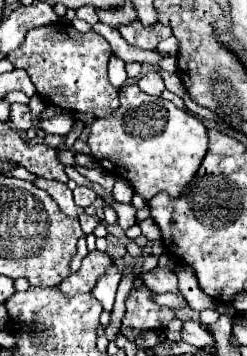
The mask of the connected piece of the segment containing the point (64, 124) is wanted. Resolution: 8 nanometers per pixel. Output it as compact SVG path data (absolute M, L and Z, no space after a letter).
M69 114L55 115L51 118L38 117L38 128L47 134L66 135L71 130L71 116Z

